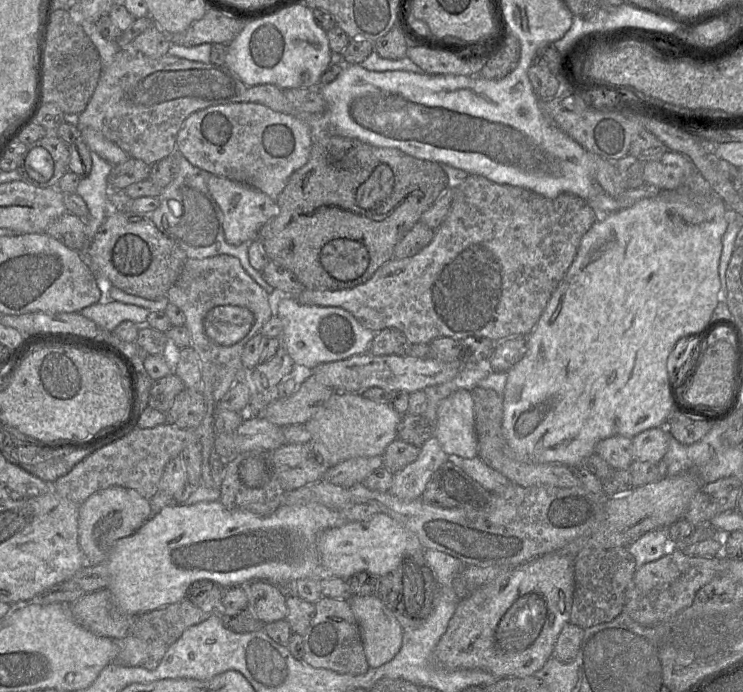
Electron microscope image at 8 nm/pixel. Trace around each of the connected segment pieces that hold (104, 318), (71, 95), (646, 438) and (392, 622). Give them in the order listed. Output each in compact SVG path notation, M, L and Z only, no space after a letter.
M115 300L108 304L98 302L80 311L84 317L90 319L100 329L107 332L113 332L124 321L131 321L138 326L146 325L149 312L143 307Z
M54 9L48 27L45 48L43 103L55 103L70 116L77 116L86 108L103 72L99 53L85 34L82 27L76 24L68 9Z
M665 427L651 428L633 439L633 460L658 463L669 446L670 433Z
M353 596L348 600L360 629L367 663L377 668L391 661L402 645L403 627L377 596Z

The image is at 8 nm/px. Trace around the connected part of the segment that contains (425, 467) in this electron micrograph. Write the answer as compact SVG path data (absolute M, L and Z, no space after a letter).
M436 436L430 437L417 459L394 474L389 492L404 501L419 499L432 475L447 461L448 455Z

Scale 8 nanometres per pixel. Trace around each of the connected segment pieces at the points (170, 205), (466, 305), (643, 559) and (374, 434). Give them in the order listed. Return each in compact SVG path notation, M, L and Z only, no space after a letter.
M175 150L177 173L173 180L162 189L158 196L160 205L147 216L165 236L175 242L187 255L188 259L203 260L218 255L229 255L239 259L248 275L266 293L276 298L279 294L262 277L261 272L255 270L248 257L251 241L238 246L226 242L223 230L223 213L213 199L208 189L208 180L212 174L192 165L180 152Z
M468 175L467 178L453 189L450 210L434 231L431 242L414 256L402 259L390 259L383 264L366 282L350 289L340 291L303 290L294 296L304 305L321 307L339 307L348 311L364 328L377 333L385 328L400 330L410 342L414 344L430 344L434 339L451 337L455 340L463 340L469 336L482 336L492 341L501 341L513 334L529 335L538 322L552 293L565 276L583 236L596 222L596 213L590 204L579 196L563 193L556 198L547 198L529 189L507 184L497 184L479 175Z
M668 527L648 531L626 548L635 558L637 569L677 549L676 544L668 538Z
M334 392L305 426L320 462L333 467L351 458L383 455L386 447L397 438L401 417L388 403L369 400L360 393Z

